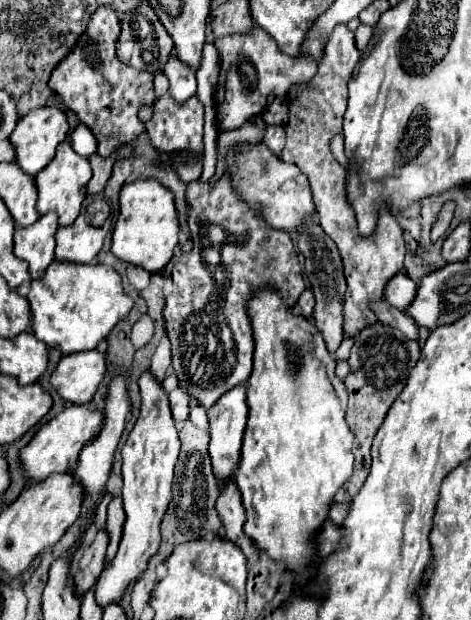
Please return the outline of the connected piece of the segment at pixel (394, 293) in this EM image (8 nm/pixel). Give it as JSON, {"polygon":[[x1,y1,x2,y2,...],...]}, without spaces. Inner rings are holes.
{"polygon":[[397,272,385,286,385,298,389,300,391,306,399,308,399,310,405,310,407,304,411,304,411,300,415,298,415,290,417,290,417,284,405,276,403,272]]}

